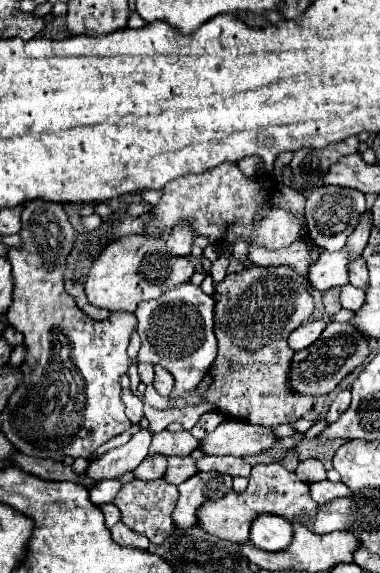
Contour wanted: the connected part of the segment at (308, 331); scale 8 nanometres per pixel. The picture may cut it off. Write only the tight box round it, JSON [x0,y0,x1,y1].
[289,320,325,350]

